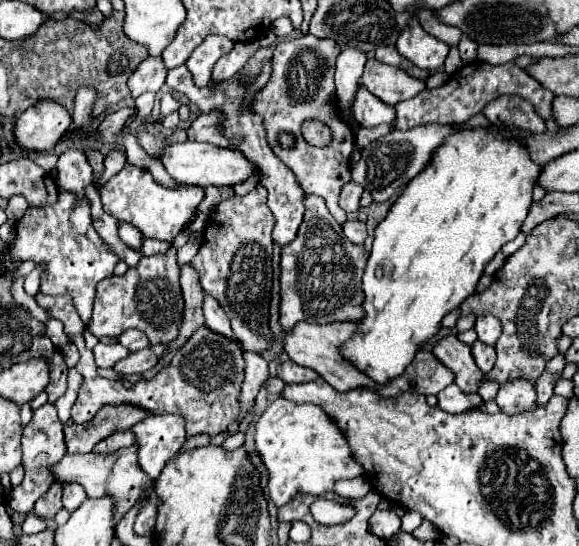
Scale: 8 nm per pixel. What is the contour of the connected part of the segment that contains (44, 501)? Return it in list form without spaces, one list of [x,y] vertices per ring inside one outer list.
[[[52,485],[52,487],[46,491],[46,495],[42,495],[42,497],[38,499],[34,513],[36,513],[38,517],[42,517],[42,519],[52,519],[52,517],[58,513],[58,509],[62,509],[62,507],[60,507],[60,497],[62,497],[60,485]]]

